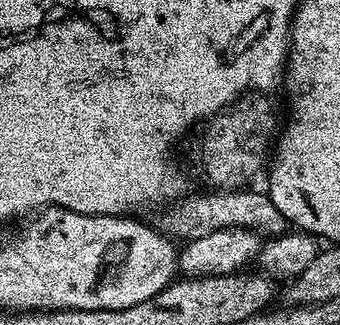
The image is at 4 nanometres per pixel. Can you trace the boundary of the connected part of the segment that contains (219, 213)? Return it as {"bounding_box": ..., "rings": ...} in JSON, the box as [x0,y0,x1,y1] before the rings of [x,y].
{"bounding_box":[159,189,289,241],"rings":[[[212,189],[209,190],[209,195],[181,198],[175,204],[177,207],[173,211],[168,211],[161,217],[159,226],[180,241],[206,237],[206,233],[218,233],[222,229],[231,227],[246,229],[261,237],[275,237],[289,230],[288,218],[273,205],[272,200],[263,190],[240,190],[244,189]]]}

